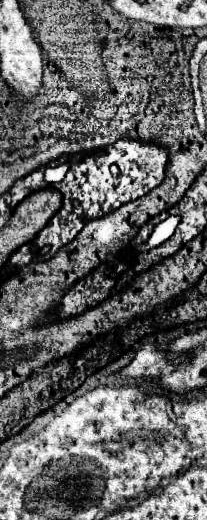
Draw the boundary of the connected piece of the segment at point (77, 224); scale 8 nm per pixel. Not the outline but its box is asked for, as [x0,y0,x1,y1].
[40,140,168,258]

